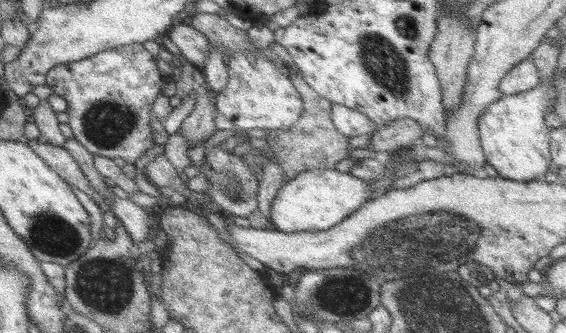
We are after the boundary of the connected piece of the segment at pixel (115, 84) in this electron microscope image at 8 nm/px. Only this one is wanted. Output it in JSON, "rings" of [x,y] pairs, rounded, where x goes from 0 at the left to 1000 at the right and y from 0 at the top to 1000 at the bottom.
{"rings":[[[233,132],[99,195],[80,225],[78,255],[115,300],[118,381],[163,471],[214,474],[223,492],[237,495],[272,435],[263,336],[270,300],[283,285],[288,237],[277,210],[276,174],[249,132]]]}

